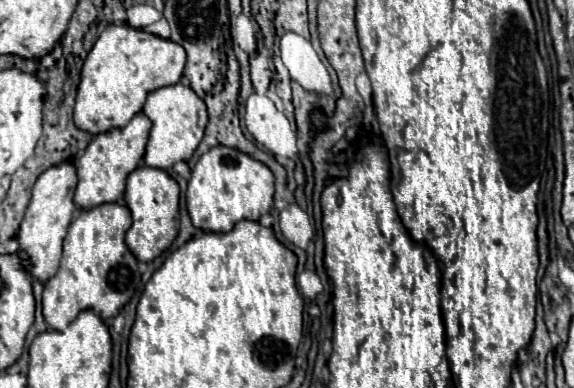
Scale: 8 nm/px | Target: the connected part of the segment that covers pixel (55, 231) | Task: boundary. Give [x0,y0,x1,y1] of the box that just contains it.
[16,160,78,282]

